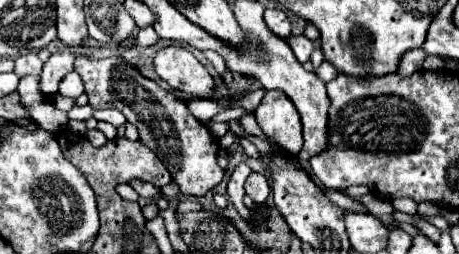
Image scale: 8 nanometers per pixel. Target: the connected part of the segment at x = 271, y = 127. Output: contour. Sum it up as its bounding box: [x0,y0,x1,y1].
[254,92,302,156]

